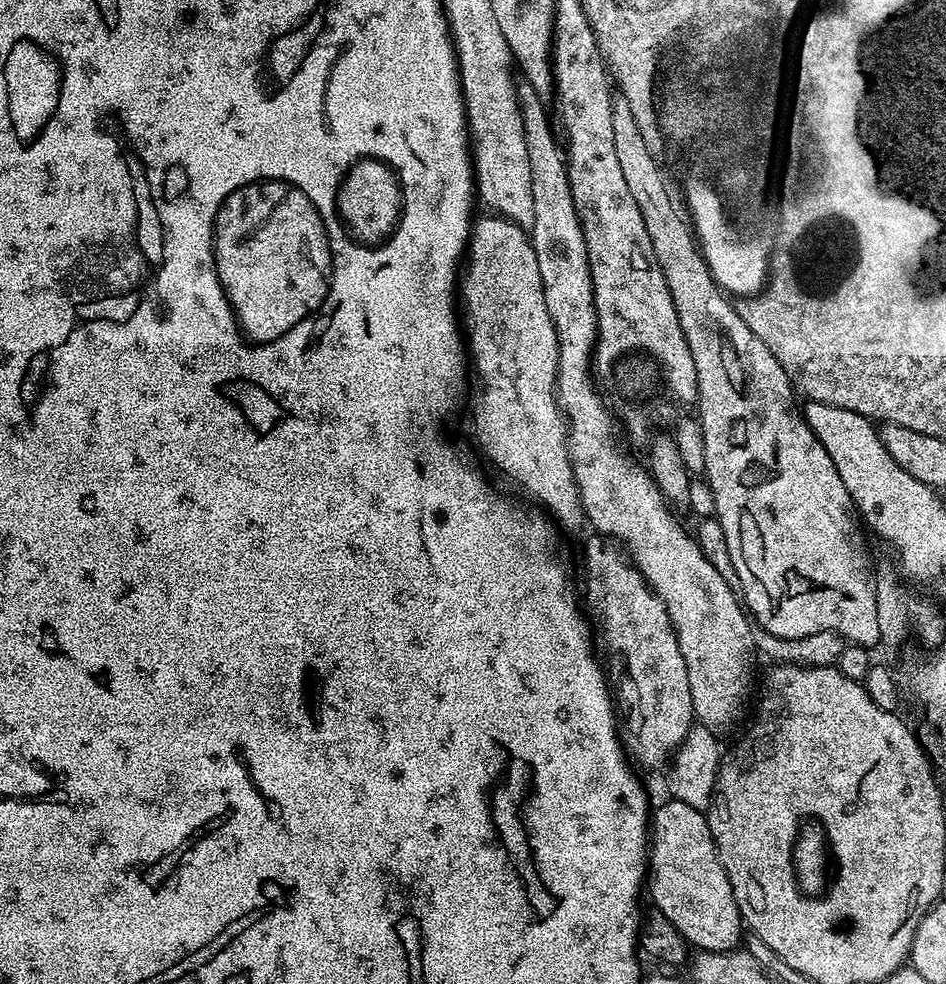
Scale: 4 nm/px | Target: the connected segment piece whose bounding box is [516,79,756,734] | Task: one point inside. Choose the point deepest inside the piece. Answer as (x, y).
(714, 630)

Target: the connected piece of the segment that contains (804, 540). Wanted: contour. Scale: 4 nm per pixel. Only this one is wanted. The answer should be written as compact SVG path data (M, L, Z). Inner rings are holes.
M622 95L615 97L612 105L612 117L614 118L614 150L618 157L622 169L622 175L626 177L626 186L630 189L630 195L634 202L638 202L638 210L642 210L642 220L646 222L646 232L650 234L650 240L654 242L654 254L658 258L658 266L670 286L670 292L674 298L676 313L680 318L680 325L686 334L686 340L692 351L692 357L696 363L696 378L698 389L700 388L700 412L698 419L700 429L706 442L706 466L705 475L709 487L714 494L714 506L716 507L715 519L720 521L722 530L726 534L726 550L730 550L730 562L734 562L734 570L738 570L740 588L742 589L742 600L750 613L751 619L759 627L764 628L770 634L774 634L783 640L797 640L806 638L812 634L822 634L823 632L836 632L848 644L861 644L863 648L871 649L880 644L880 634L878 632L878 602L876 601L876 577L877 573L872 572L872 560L868 557L868 548L864 545L864 532L861 517L856 511L855 504L852 503L850 494L846 486L842 486L842 478L838 478L838 470L834 470L834 462L830 462L830 454L826 454L826 446L818 442L818 438L810 430L810 426L804 420L801 409L796 408L797 397L794 389L788 380L788 375L782 370L778 358L770 354L768 347L764 345L746 326L746 322L741 318L737 305L731 304L729 297L725 295L719 284L708 269L708 264L704 260L701 247L698 243L685 213L676 209L676 204L672 201L672 196L668 193L668 184L664 181L664 172L660 169L660 164L656 161L653 145L642 138L638 128L638 122L634 120L634 113L630 110L630 102Z

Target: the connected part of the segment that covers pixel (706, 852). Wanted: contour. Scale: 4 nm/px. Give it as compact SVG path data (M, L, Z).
M668 798L665 801L650 816L647 895L648 892L652 895L655 911L666 914L693 949L730 952L742 940L740 907L720 861L707 815L681 800Z

